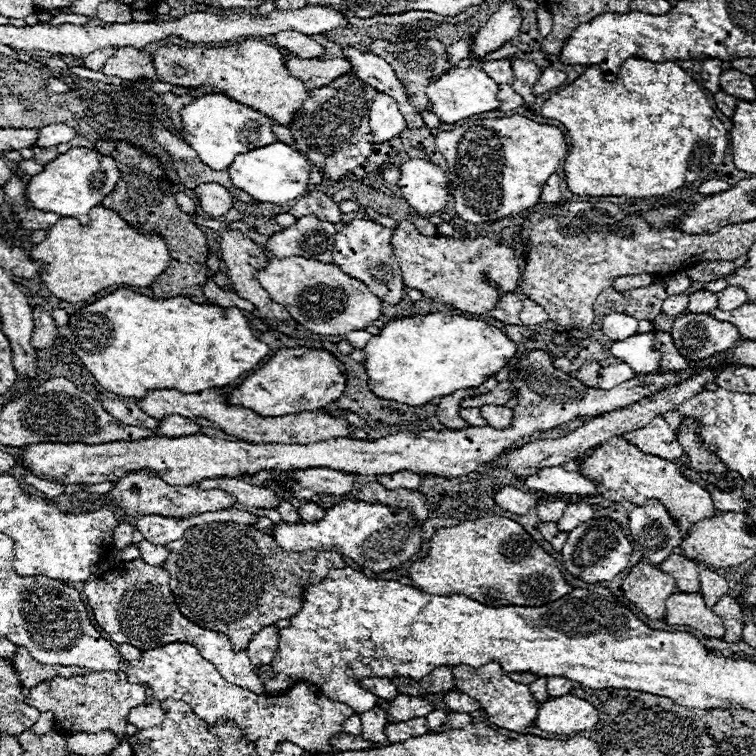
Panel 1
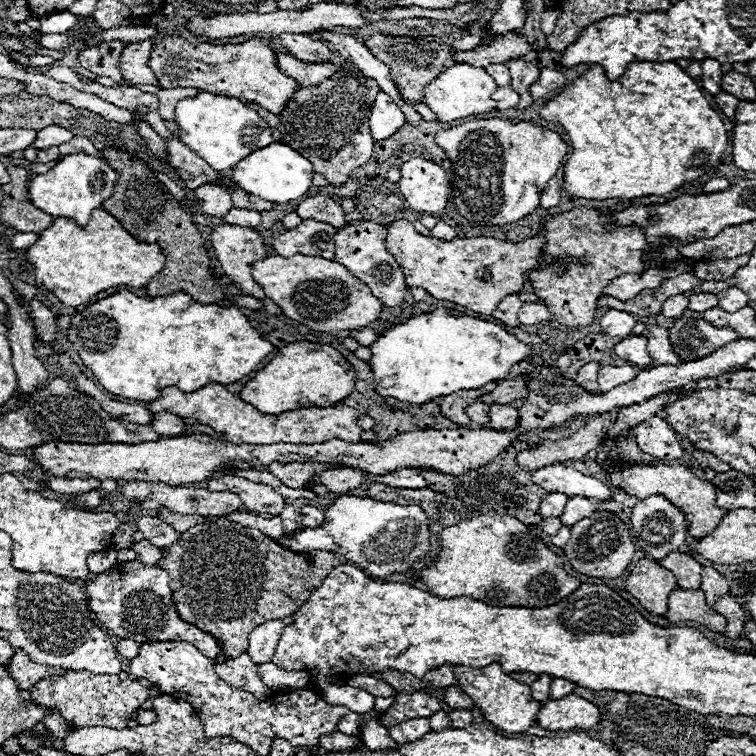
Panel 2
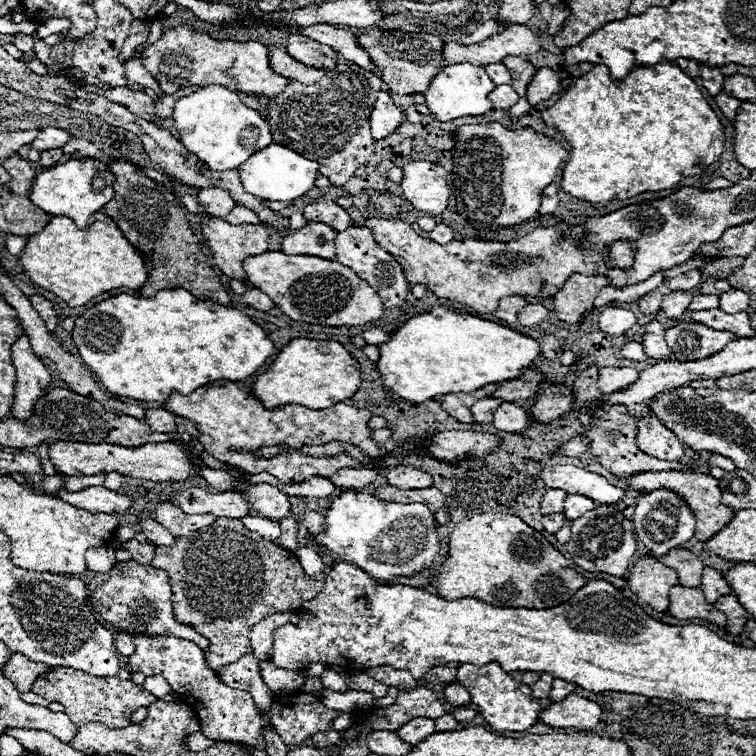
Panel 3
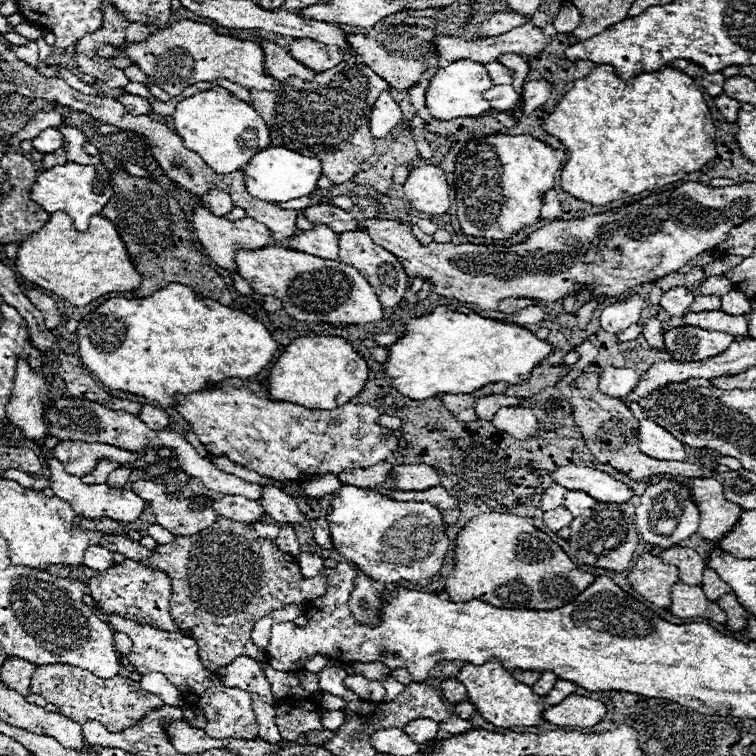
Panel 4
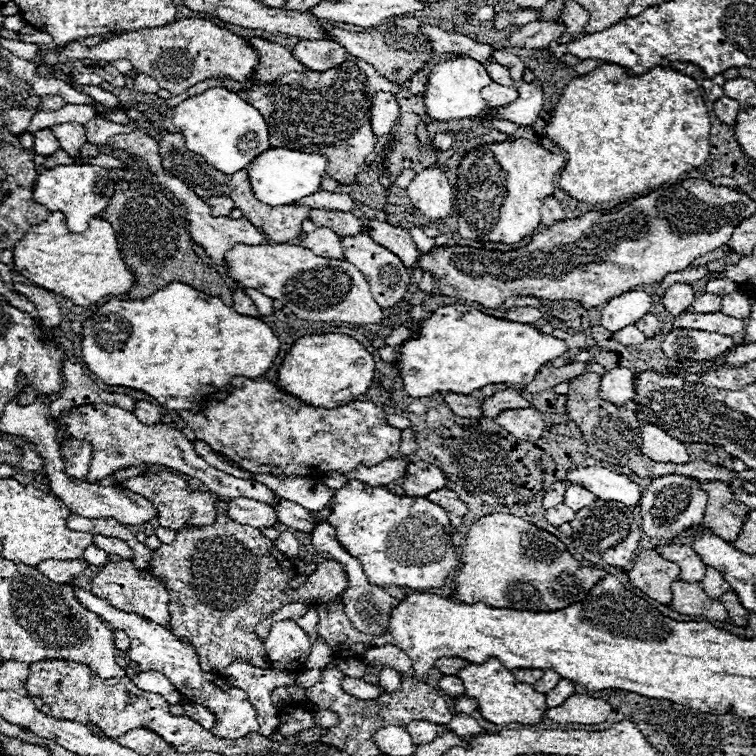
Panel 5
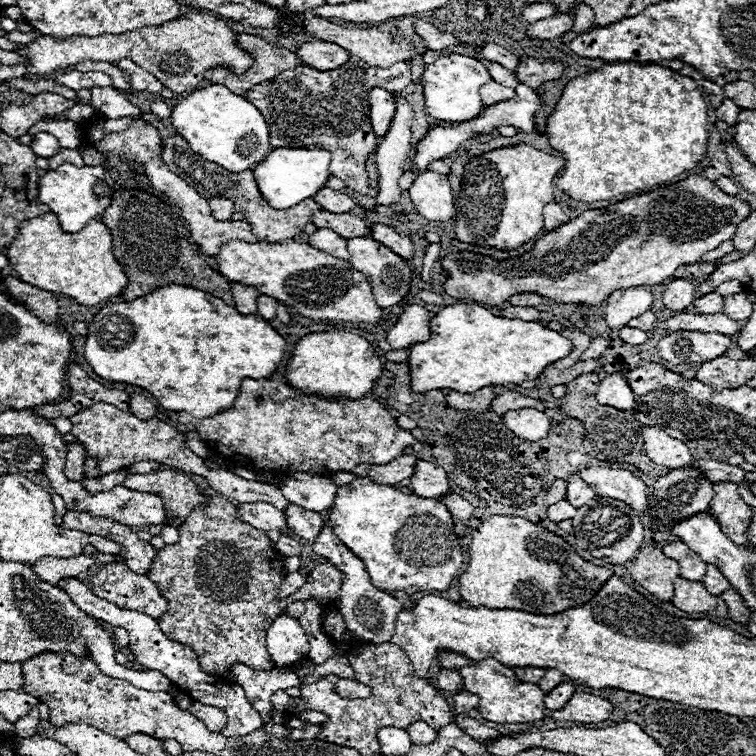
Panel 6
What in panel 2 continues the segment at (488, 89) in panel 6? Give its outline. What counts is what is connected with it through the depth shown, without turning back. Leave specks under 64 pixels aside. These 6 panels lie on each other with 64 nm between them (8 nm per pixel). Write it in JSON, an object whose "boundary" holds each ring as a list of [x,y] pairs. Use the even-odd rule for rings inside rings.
{"boundary":[[[498,86],[498,90],[492,94],[492,100],[496,100],[496,110],[508,110],[518,106],[520,96],[512,90],[512,86]]]}

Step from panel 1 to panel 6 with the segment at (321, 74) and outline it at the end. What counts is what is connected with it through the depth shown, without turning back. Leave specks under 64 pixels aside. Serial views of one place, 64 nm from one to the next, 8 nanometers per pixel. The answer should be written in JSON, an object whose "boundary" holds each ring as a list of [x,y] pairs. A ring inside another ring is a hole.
{"boundary":[[[244,32],[236,34],[236,44],[240,50],[248,52],[254,58],[252,66],[244,74],[234,74],[228,68],[216,66],[216,68],[206,70],[204,76],[208,82],[218,82],[218,84],[230,88],[238,96],[244,96],[248,92],[248,88],[252,88],[254,84],[272,80],[276,74],[300,64],[298,56],[294,52],[290,52],[286,48],[278,48],[252,34],[244,34]]]}

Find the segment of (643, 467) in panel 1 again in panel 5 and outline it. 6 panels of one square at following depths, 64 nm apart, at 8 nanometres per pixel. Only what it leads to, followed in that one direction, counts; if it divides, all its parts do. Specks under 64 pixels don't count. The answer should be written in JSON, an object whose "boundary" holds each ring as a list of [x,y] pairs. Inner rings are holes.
{"boundary":[[[702,482],[702,488],[706,488],[710,496],[702,524],[714,528],[724,540],[736,540],[750,508],[736,500],[732,486],[726,482]]]}

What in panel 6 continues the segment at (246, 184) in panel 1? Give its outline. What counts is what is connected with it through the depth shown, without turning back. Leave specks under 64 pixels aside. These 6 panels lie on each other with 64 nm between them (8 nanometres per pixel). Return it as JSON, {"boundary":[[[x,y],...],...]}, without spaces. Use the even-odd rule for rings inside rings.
{"boundary":[[[274,148],[270,156],[254,168],[256,184],[262,192],[262,196],[268,200],[270,206],[278,210],[294,208],[296,204],[304,202],[306,198],[312,198],[320,188],[326,186],[326,180],[330,178],[330,152],[322,148]]]}

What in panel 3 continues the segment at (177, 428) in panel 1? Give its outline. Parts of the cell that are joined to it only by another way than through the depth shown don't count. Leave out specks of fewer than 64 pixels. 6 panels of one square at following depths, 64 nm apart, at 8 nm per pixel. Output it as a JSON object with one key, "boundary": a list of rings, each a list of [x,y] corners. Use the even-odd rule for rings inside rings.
{"boundary":[[[164,408],[158,410],[146,410],[146,424],[150,424],[150,428],[154,428],[154,432],[176,432],[176,424],[174,424],[174,414],[170,414]]]}

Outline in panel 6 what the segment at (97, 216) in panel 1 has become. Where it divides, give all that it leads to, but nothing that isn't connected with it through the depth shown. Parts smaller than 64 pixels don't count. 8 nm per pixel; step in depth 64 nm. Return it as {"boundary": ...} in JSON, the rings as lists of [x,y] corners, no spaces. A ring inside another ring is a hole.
{"boundary":[[[52,212],[42,214],[20,224],[18,236],[4,248],[4,254],[8,256],[10,268],[18,274],[18,280],[54,294],[70,296],[84,306],[96,306],[102,300],[118,296],[128,284],[126,274],[112,256],[110,230],[98,220],[90,220],[80,232],[68,234],[62,232],[58,216]]]}

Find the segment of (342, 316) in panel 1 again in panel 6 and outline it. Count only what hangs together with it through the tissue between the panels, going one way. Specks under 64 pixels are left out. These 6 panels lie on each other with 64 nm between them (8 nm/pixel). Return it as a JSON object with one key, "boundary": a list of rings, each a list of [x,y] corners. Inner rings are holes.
{"boundary":[[[230,240],[222,244],[214,256],[216,270],[230,282],[242,282],[260,288],[260,294],[272,296],[286,306],[296,308],[302,316],[312,320],[344,320],[344,322],[378,322],[382,308],[376,304],[372,286],[348,260],[328,256],[310,244],[286,242],[242,242]]]}

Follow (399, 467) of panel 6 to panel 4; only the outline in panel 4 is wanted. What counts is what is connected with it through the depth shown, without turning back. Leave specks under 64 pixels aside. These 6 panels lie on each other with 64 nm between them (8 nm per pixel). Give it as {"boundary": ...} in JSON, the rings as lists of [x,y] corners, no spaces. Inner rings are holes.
{"boundary":[[[382,462],[382,464],[376,464],[372,468],[358,468],[354,472],[342,472],[338,476],[344,484],[352,484],[352,486],[360,486],[360,488],[372,488],[372,486],[378,486],[378,484],[390,480],[392,468],[394,466],[390,462]]]}

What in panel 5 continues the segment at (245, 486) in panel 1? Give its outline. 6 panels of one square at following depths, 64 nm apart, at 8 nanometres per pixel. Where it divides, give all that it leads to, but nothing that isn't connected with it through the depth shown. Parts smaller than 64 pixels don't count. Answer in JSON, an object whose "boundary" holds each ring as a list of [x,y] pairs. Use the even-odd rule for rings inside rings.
{"boundary":[[[282,500],[280,506],[274,506],[276,512],[278,512],[278,520],[302,534],[308,534],[312,536],[314,528],[318,526],[318,518],[308,512],[306,508],[302,508],[300,504],[294,504],[294,502],[288,502],[288,500]]]}

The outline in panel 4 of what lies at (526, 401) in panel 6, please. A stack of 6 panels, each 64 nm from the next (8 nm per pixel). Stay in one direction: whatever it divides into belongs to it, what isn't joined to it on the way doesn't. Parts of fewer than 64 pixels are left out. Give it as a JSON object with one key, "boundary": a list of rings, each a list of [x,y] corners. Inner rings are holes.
{"boundary":[[[492,394],[492,396],[484,396],[478,400],[476,404],[476,416],[480,420],[492,420],[492,416],[504,408],[504,406],[520,406],[520,398],[516,396],[504,396],[504,394]]]}

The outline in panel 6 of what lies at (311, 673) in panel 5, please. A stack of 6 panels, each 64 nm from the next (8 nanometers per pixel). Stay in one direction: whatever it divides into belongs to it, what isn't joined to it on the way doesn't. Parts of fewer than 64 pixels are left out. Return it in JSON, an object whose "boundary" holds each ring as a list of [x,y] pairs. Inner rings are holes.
{"boundary":[[[332,656],[324,664],[316,666],[314,672],[310,676],[306,676],[302,682],[312,684],[312,682],[318,682],[320,678],[324,678],[328,674],[334,674],[338,678],[354,678],[354,670],[350,668],[350,662],[346,656]]]}

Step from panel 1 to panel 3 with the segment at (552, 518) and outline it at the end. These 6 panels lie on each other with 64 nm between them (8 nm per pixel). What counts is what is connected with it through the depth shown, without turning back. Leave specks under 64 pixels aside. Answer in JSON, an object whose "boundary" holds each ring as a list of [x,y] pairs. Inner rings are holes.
{"boundary":[[[548,488],[544,498],[542,498],[542,504],[540,504],[540,512],[542,514],[550,514],[550,512],[562,512],[562,506],[564,506],[564,500],[566,500],[566,492],[560,490],[560,488]]]}

